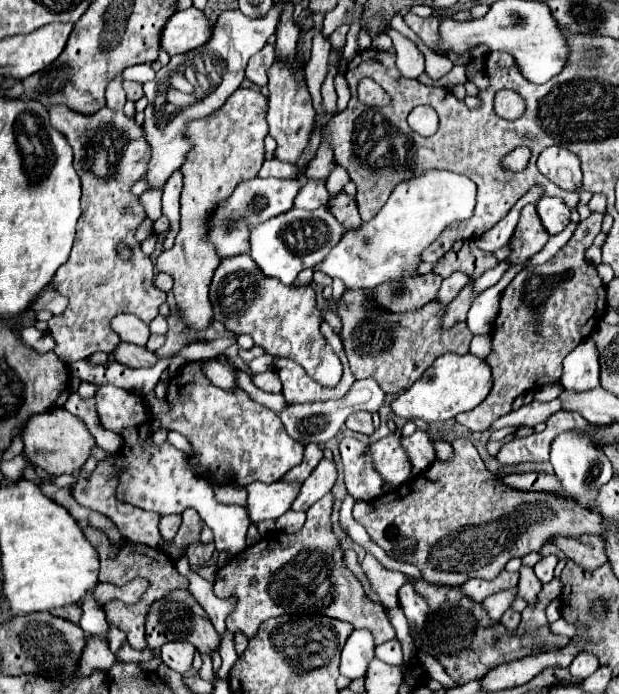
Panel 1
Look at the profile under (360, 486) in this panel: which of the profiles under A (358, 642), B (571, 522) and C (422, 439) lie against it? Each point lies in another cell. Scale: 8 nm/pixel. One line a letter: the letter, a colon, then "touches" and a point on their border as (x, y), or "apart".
A: apart
B: touches (371, 499)
C: apart

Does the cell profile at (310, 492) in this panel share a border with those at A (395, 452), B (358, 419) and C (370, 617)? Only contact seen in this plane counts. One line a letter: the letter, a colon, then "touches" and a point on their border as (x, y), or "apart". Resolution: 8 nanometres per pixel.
A: apart
B: apart
C: touches (317, 501)

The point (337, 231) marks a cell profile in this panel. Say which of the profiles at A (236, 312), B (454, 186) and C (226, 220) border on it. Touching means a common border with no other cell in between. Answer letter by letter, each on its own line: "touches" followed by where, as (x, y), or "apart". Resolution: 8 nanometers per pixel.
A: touches (264, 274)
B: touches (330, 250)
C: touches (261, 223)

